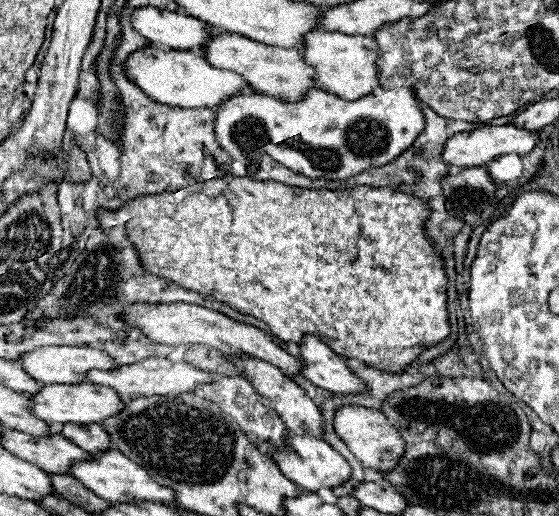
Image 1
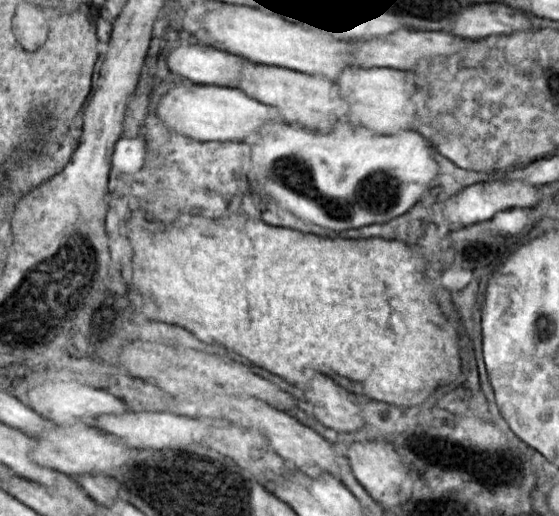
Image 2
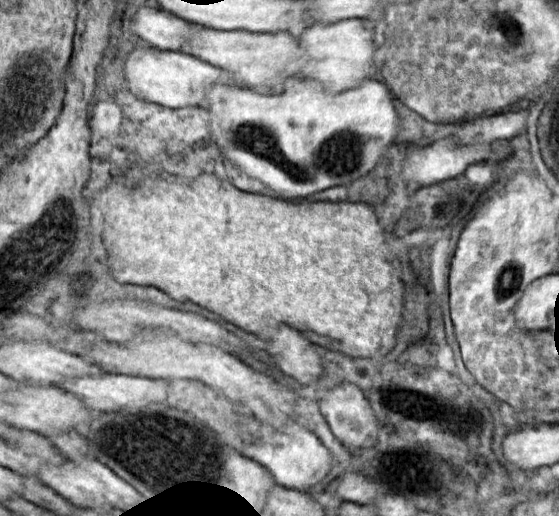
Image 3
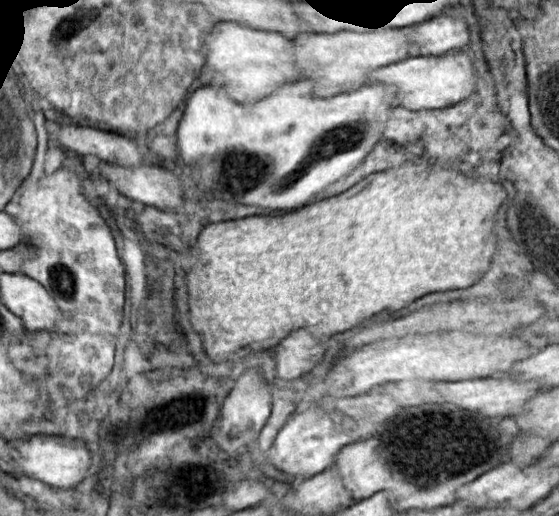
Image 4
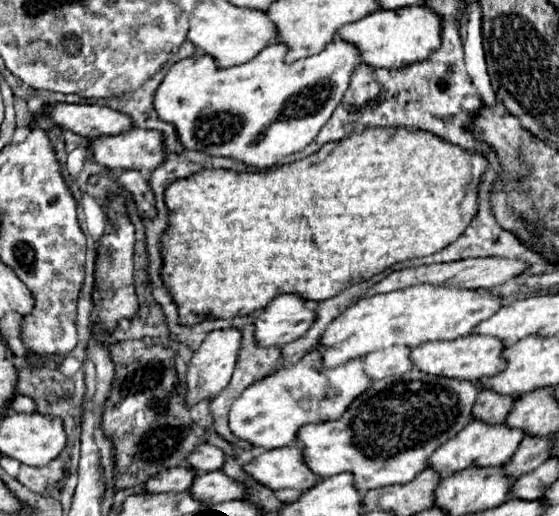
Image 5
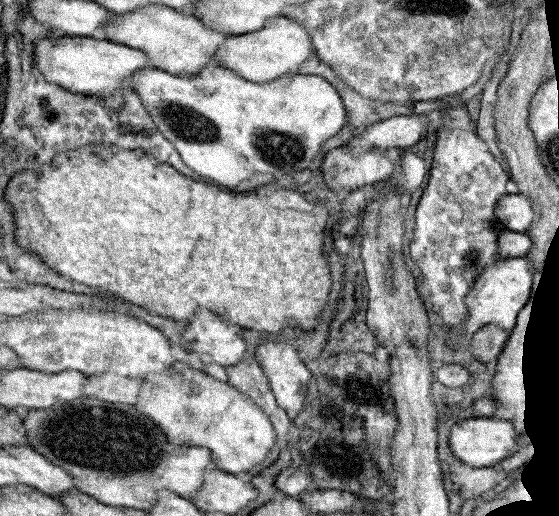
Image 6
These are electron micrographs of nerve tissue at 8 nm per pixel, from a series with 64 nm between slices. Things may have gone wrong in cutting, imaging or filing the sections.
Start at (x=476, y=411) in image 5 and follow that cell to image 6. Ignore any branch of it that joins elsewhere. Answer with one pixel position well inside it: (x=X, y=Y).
(x=9, y=429)

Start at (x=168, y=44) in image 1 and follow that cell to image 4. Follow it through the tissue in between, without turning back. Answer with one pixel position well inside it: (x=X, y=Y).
(x=443, y=34)

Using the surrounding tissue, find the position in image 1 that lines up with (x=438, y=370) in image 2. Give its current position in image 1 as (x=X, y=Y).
(x=421, y=325)

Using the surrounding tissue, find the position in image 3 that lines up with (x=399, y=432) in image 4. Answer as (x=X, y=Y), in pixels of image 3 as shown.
(x=194, y=441)

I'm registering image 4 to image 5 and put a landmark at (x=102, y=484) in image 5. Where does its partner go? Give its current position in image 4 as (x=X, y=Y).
(x=136, y=513)

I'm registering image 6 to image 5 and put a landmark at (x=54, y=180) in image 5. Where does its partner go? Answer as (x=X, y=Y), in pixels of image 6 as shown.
(x=436, y=187)

